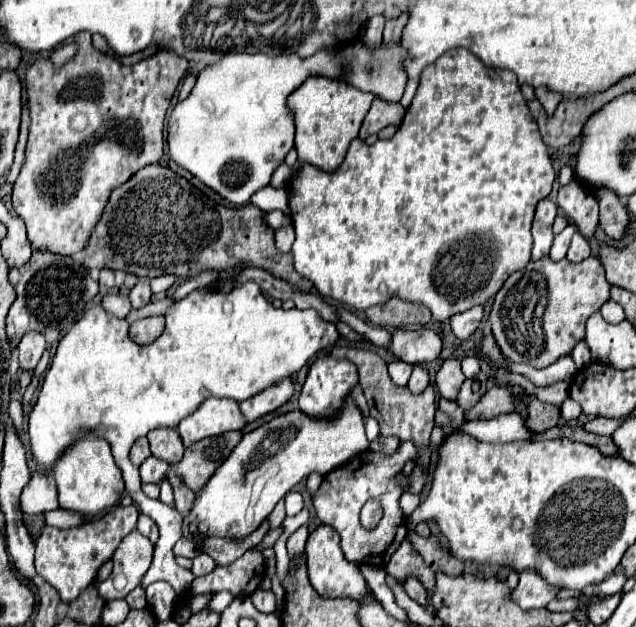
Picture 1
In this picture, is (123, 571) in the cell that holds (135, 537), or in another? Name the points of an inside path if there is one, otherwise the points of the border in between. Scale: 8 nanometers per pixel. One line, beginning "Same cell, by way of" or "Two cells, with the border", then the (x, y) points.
Same cell, by way of (134, 554)

